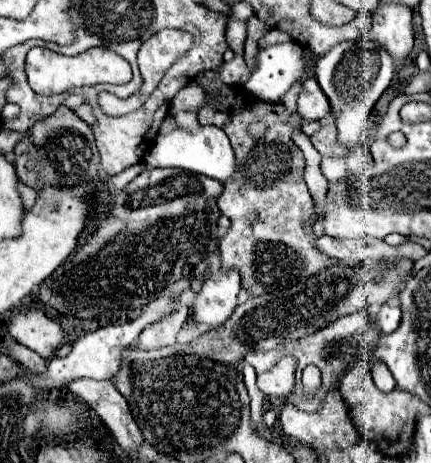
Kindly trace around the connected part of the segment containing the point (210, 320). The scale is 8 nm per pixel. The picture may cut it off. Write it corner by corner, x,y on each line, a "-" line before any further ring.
225,270
217,276
207,276
193,302
193,320
209,328
221,326
237,308
239,290
241,276
237,270

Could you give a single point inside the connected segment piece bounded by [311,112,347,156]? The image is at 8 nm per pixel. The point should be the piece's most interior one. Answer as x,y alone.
325,140

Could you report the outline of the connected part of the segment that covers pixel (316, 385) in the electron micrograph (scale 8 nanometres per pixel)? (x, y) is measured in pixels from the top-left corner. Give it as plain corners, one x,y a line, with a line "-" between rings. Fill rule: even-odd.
307,366
303,370
303,390
307,400
311,400
319,388
321,388
321,372
317,370
317,366

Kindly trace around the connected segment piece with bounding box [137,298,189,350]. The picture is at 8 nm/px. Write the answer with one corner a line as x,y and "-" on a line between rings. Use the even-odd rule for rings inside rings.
175,298
177,302
177,308
157,320
155,324
147,326
141,336
139,336
139,348
145,348
145,350
153,350
153,348
161,348
161,346
169,346
169,344
175,344
175,338
177,338
177,332
183,328
183,324
187,322
189,318
189,306
183,304
179,298

